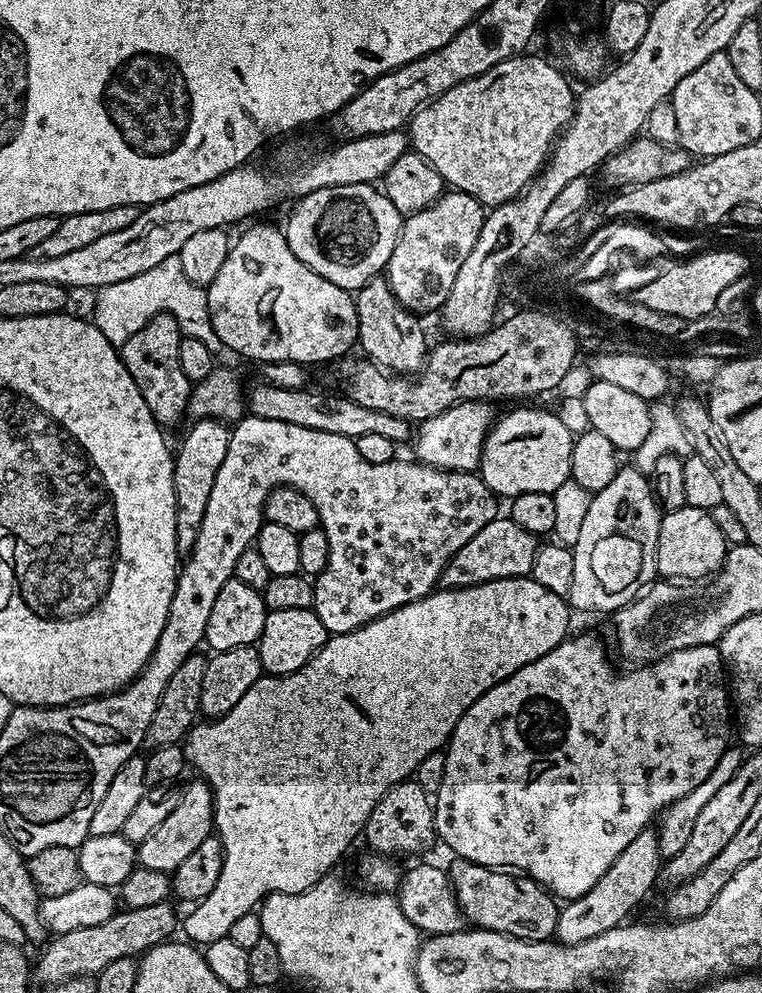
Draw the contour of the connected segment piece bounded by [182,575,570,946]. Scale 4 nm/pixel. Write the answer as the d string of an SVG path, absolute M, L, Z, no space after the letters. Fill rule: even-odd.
M531 575L491 580L469 588L441 587L420 600L402 604L393 612L369 620L360 628L329 635L324 645L298 670L285 676L261 675L260 680L254 682L254 686L250 686L246 694L242 694L234 710L230 710L225 716L217 716L204 722L208 724L197 723L186 737L186 760L191 767L193 764L200 771L197 773L212 788L212 809L216 812L214 832L224 847L224 861L216 888L210 890L210 894L206 894L206 898L193 907L196 909L185 920L183 917L182 928L184 924L184 932L189 936L185 937L196 946L214 942L228 935L235 920L242 918L242 914L253 911L265 896L272 892L298 894L331 873L336 868L335 864L343 858L344 851L363 833L366 818L370 818L370 810L374 810L382 794L386 794L390 786L409 779L415 773L418 762L426 758L426 754L439 752L447 745L462 714L470 710L475 700L482 698L482 694L486 694L494 685L501 684L503 680L522 670L522 666L542 658L565 640L569 635L568 612L570 613L570 605L567 599L546 590L546 586L538 586L538 582Z

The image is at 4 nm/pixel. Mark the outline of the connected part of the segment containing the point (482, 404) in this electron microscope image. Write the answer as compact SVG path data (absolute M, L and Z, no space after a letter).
M471 400L450 406L442 414L434 414L434 418L419 421L414 439L411 441L415 459L421 464L429 464L435 468L445 468L451 472L476 472L480 467L480 455L484 449L484 439L497 419L493 405L486 400Z

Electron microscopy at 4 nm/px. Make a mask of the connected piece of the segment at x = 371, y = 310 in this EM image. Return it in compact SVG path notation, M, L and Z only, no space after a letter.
M377 278L370 281L366 286L362 286L360 291L355 293L356 313L358 314L358 348L367 359L373 364L380 365L381 368L393 374L416 374L424 367L424 359L429 354L429 341L424 341L424 328L420 325L421 317L412 312L409 308L404 308L398 298L394 298L394 290L390 290L387 279Z

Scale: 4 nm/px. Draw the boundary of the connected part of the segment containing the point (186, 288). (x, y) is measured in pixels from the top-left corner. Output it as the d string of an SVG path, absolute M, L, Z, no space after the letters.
M179 254L166 258L154 270L146 270L146 274L134 274L134 278L126 278L126 282L114 282L110 286L99 289L96 296L96 317L94 323L112 345L119 350L129 338L138 334L150 318L168 312L178 322L184 336L198 338L198 342L210 346L216 354L222 345L214 326L210 322L208 294L201 285L190 282L182 272L182 258Z

